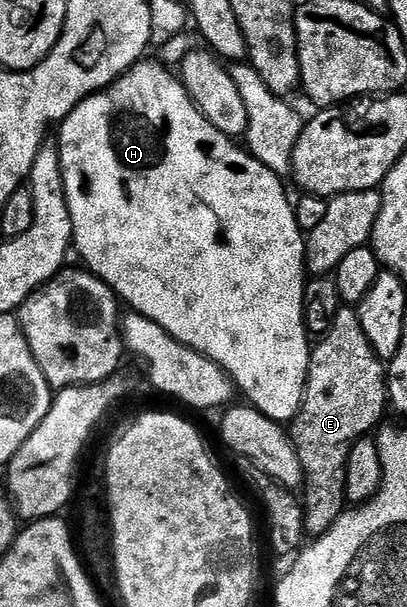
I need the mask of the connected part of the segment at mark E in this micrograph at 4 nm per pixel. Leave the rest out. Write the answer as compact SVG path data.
M341 308L330 332L312 346L304 402L290 423L293 428L290 437L304 473L302 505L304 529L309 535L326 534L345 513L346 460L350 460L350 448L381 425L380 417L384 410L386 414L387 406L385 363L376 357L374 348L370 348L370 340L366 340L366 332L362 332L359 313L352 308Z

